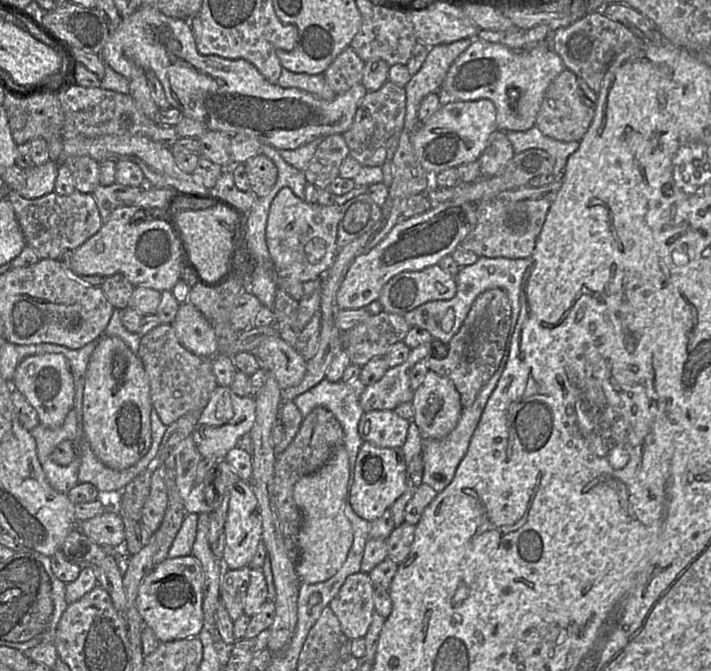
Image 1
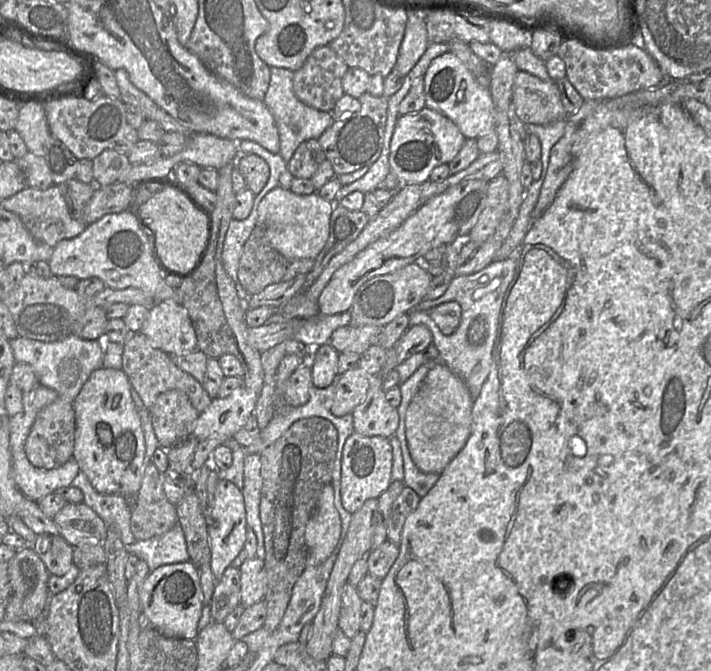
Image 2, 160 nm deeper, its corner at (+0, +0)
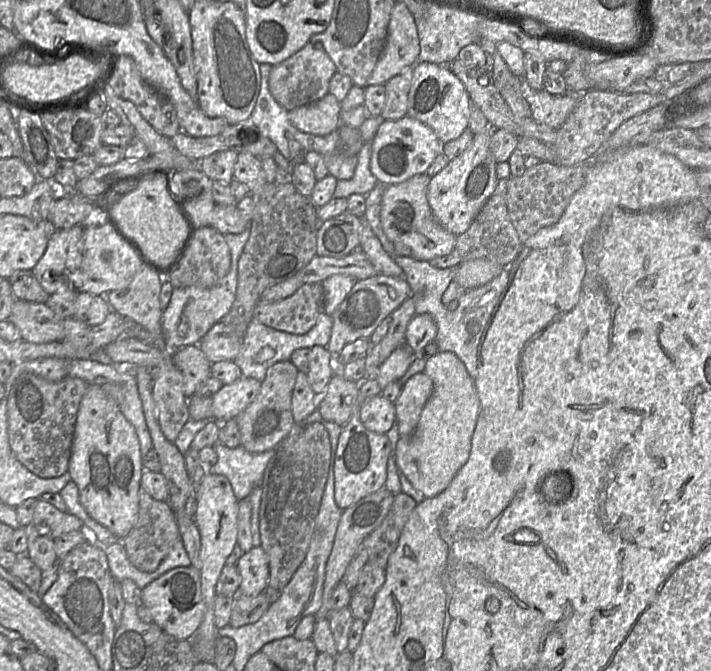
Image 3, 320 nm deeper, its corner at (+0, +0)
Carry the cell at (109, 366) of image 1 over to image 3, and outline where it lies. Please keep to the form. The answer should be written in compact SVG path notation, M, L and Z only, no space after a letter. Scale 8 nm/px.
M90 383L81 399L68 472L78 486L80 503L87 513L117 539L124 538L138 517L142 456L134 427L101 385Z

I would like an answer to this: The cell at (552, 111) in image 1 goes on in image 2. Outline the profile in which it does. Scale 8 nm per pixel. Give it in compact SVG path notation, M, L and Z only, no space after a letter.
M520 70L514 79L511 104L515 115L526 124L549 124L568 115L553 79L543 81Z

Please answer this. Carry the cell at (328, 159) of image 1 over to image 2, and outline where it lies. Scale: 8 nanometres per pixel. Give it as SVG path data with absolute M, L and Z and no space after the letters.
M309 139L298 145L287 168L294 177L309 179L325 160L324 150L317 139Z

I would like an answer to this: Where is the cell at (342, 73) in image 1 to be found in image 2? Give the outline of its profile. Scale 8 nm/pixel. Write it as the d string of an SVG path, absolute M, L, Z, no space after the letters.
M319 46L307 57L304 64L293 72L293 90L304 104L321 111L331 112L345 94L342 78L349 66L328 46Z

